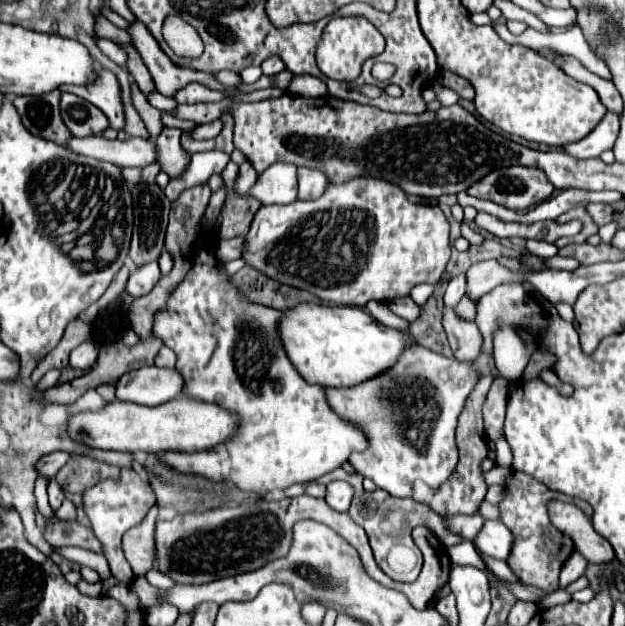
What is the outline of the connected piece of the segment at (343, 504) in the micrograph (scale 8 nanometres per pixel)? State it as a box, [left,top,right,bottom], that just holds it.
[325,482,353,512]

